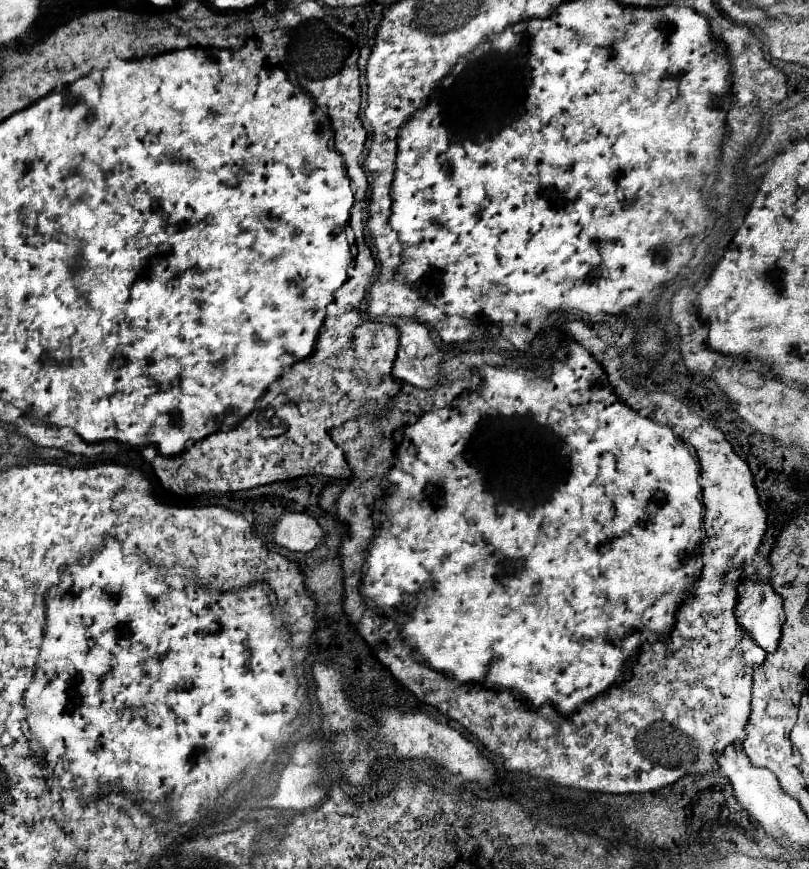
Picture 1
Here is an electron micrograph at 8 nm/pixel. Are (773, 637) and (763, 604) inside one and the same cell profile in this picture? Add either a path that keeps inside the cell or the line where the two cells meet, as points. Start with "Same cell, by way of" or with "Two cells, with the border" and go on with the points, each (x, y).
Same cell, by way of (768, 621)

